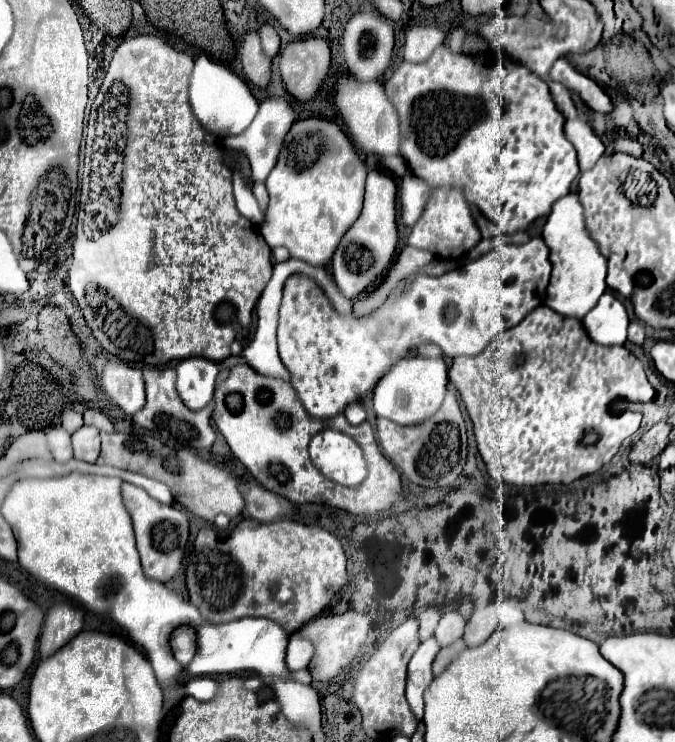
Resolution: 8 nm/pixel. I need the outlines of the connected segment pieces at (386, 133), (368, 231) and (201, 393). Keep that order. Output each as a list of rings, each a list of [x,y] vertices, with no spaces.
[[[344,73],[338,77],[334,85],[334,105],[340,111],[342,121],[346,123],[346,129],[350,137],[354,139],[354,145],[366,153],[374,155],[396,155],[400,145],[400,129],[398,129],[398,115],[394,105],[388,101],[384,93],[384,85],[380,81],[358,81],[350,73]]]
[[[370,171],[366,179],[364,209],[354,225],[344,233],[340,245],[332,255],[332,275],[338,281],[342,293],[346,293],[346,297],[350,299],[356,299],[362,291],[366,291],[390,265],[396,243],[396,185],[388,175],[380,171]]]
[[[188,357],[178,363],[178,395],[192,411],[206,407],[214,395],[218,363],[204,357]]]

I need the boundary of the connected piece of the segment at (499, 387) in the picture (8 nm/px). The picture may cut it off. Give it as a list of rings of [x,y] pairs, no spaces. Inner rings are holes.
[[[538,305],[538,309],[532,309],[520,325],[516,325],[514,329],[506,329],[502,331],[490,345],[488,345],[479,355],[471,358],[465,363],[465,358],[455,358],[450,371],[448,371],[448,377],[450,381],[456,385],[456,390],[460,394],[460,400],[464,403],[467,413],[472,421],[474,435],[476,443],[478,443],[478,451],[486,463],[486,469],[490,473],[490,477],[494,477],[496,481],[500,483],[506,483],[506,485],[544,485],[544,483],[552,483],[552,485],[558,485],[558,483],[572,483],[584,475],[590,475],[590,473],[596,473],[602,465],[606,465],[614,453],[620,449],[622,441],[630,435],[634,435],[640,427],[640,419],[642,415],[640,413],[634,413],[634,411],[622,411],[622,413],[614,413],[610,411],[612,403],[614,401],[628,401],[628,403],[646,403],[652,399],[654,395],[654,389],[652,385],[648,383],[646,379],[646,373],[644,373],[644,367],[642,363],[626,349],[626,347],[598,347],[598,343],[590,341],[590,337],[586,335],[582,323],[578,319],[570,319],[570,317],[564,317],[556,311],[552,311],[548,305]]]

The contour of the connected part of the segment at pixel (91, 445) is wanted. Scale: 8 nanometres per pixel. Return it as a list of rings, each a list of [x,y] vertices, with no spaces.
[[[82,425],[72,435],[72,447],[74,447],[74,459],[86,461],[86,463],[96,463],[96,459],[100,455],[98,429],[92,425]]]

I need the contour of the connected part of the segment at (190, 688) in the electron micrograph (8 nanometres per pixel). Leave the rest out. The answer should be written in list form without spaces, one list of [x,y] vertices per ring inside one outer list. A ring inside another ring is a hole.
[[[194,677],[194,679],[190,679],[188,683],[186,683],[186,693],[188,695],[192,695],[192,697],[196,697],[196,699],[204,699],[204,701],[208,701],[208,699],[214,699],[214,695],[216,695],[216,681],[214,679],[210,679],[210,677]]]

